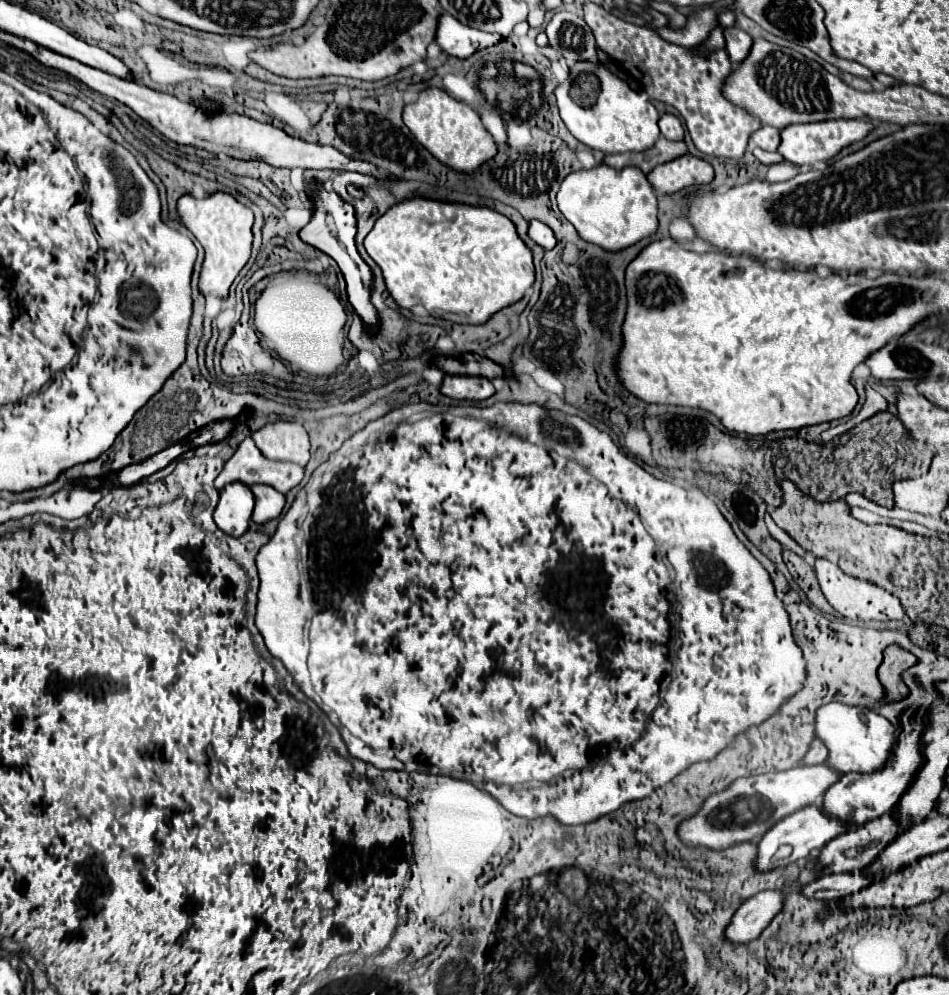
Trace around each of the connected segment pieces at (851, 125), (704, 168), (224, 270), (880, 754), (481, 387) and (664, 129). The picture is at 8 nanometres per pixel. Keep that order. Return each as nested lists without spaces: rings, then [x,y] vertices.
[[[827,120],[815,124],[793,124],[781,130],[781,144],[777,152],[795,166],[825,162],[833,158],[837,152],[841,152],[845,146],[863,140],[871,128],[873,124],[869,124],[869,120],[831,120],[831,122]]]
[[[683,156],[661,168],[655,168],[647,176],[649,184],[663,194],[677,194],[683,188],[691,188],[697,184],[711,184],[713,182],[713,168],[695,156]]]
[[[215,192],[205,200],[197,200],[191,194],[185,194],[177,202],[177,214],[181,224],[201,242],[205,250],[205,260],[201,268],[199,278],[199,290],[203,296],[215,296],[215,298],[227,298],[229,288],[241,268],[247,264],[251,256],[251,244],[253,244],[253,212],[239,204],[231,194]]]
[[[831,702],[817,710],[815,730],[817,730],[817,736],[825,740],[825,746],[829,748],[827,764],[831,768],[837,768],[837,772],[841,774],[847,774],[847,772],[865,774],[865,772],[875,772],[877,768],[883,768],[897,738],[895,726],[881,714],[869,708],[857,708],[857,706],[847,706],[839,702]]]
[[[447,376],[441,386],[441,394],[453,398],[453,400],[487,400],[495,394],[495,388],[491,380],[477,376]]]
[[[663,114],[663,118],[659,120],[659,128],[667,140],[683,140],[683,126],[673,114]]]

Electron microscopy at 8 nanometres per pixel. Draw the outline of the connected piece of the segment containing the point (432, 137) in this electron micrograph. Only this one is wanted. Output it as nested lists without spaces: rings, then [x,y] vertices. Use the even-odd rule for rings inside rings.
[[[433,88],[421,92],[417,102],[403,108],[403,122],[421,146],[425,146],[441,164],[455,172],[475,174],[487,160],[497,156],[493,136],[485,130],[479,114],[443,90]]]

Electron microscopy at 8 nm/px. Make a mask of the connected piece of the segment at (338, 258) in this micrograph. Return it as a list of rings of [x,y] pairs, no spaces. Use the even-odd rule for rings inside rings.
[[[313,182],[313,188],[307,194],[307,198],[311,202],[311,220],[301,228],[299,238],[305,244],[315,246],[317,250],[329,254],[339,264],[343,278],[347,282],[347,294],[349,294],[349,302],[353,306],[353,310],[361,316],[363,324],[367,326],[367,332],[375,334],[379,330],[379,314],[377,314],[375,306],[371,304],[373,272],[367,266],[367,262],[361,258],[361,254],[357,252],[357,246],[355,246],[355,210],[337,192],[325,190],[319,182]]]

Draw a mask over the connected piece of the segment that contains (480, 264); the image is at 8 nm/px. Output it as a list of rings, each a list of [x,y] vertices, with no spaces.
[[[425,198],[405,200],[389,208],[375,222],[363,244],[367,254],[383,270],[387,290],[401,308],[411,310],[421,304],[431,316],[457,324],[485,324],[495,312],[519,302],[535,280],[531,250],[517,236],[515,224],[507,216],[489,208]]]

